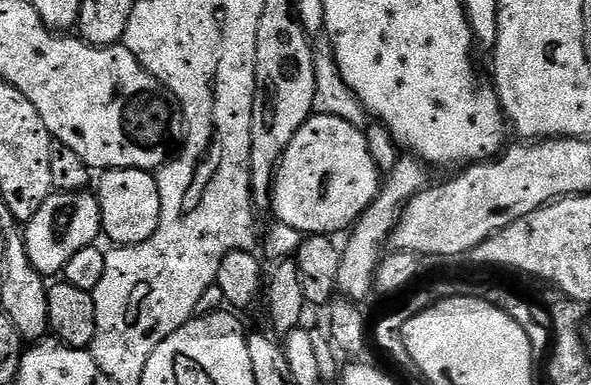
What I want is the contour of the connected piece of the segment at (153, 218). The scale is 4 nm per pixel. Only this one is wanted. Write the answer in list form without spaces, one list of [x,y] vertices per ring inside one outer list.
[[[112,168],[101,171],[96,178],[96,193],[102,217],[101,233],[111,238],[114,246],[135,246],[160,224],[160,188],[158,179],[149,170],[136,168]]]

